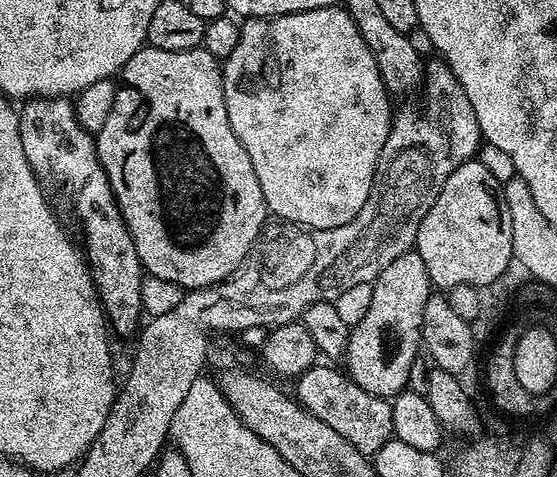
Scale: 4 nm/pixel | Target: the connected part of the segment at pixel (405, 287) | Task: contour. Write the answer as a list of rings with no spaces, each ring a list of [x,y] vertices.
[[[413,250],[398,254],[398,258],[394,258],[394,262],[390,262],[371,285],[370,310],[366,310],[362,322],[351,325],[348,348],[342,360],[348,363],[347,375],[362,386],[362,390],[375,396],[394,398],[408,388],[410,366],[422,348],[422,310],[426,310],[426,302],[434,294],[432,279],[426,274],[422,258]]]

